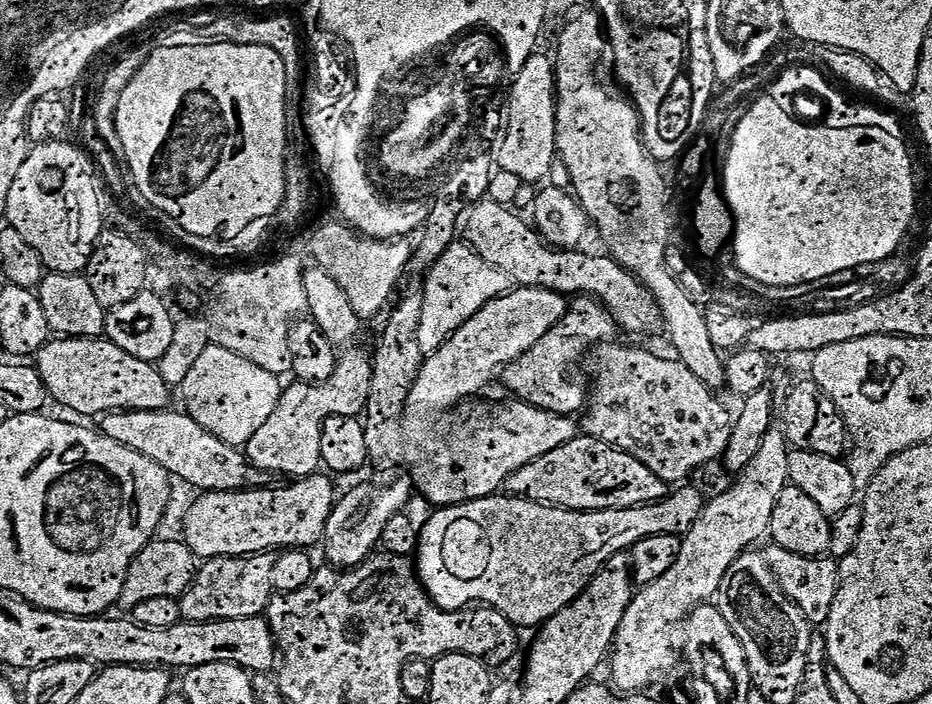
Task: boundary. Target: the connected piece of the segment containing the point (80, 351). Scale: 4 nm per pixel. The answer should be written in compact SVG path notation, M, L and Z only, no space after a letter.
M56 338L35 357L34 366L46 382L49 395L64 408L80 416L103 417L110 412L138 412L140 410L165 410L169 407L170 385L164 380L155 363L126 354L107 338Z

